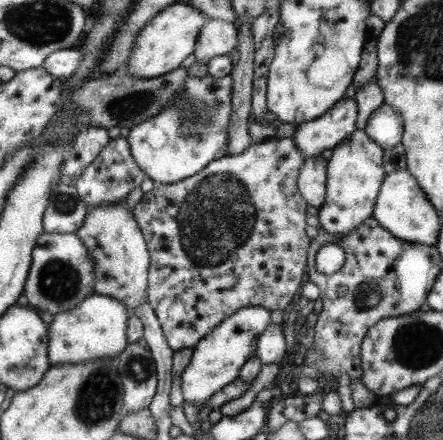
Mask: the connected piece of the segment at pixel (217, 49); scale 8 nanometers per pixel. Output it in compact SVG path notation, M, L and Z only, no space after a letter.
M211 19L199 33L196 61L207 64L213 57L229 55L237 47L237 27L233 23Z

